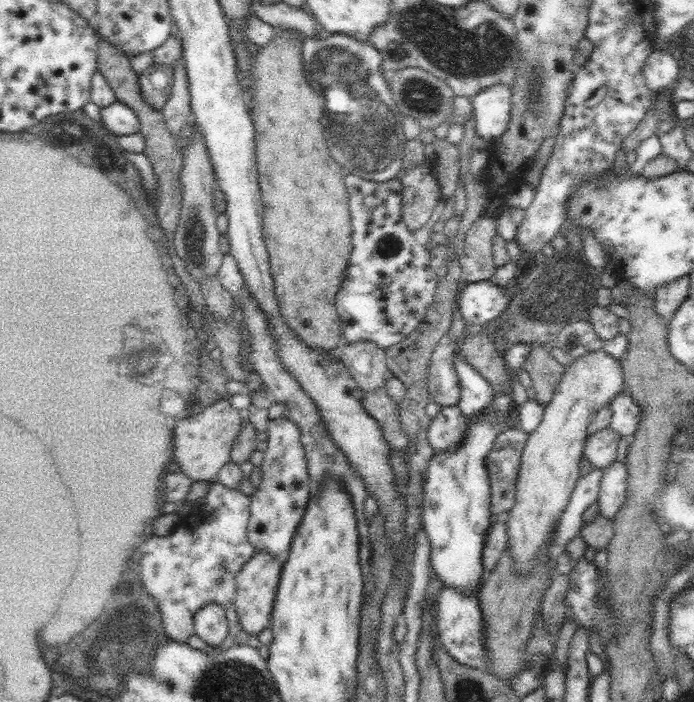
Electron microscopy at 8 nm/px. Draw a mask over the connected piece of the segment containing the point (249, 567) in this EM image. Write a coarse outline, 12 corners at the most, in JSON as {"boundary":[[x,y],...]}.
{"boundary":[[256,550],[236,576],[248,635],[271,623],[283,562]]}

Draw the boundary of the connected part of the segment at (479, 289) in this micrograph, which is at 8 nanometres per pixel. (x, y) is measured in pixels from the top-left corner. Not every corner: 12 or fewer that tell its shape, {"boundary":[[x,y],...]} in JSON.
{"boundary":[[489,280],[466,284],[458,307],[470,328],[509,305]]}

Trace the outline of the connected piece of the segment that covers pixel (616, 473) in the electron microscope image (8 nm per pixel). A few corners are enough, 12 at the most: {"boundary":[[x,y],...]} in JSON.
{"boundary":[[627,466],[603,469],[597,503],[612,519],[627,497]]}

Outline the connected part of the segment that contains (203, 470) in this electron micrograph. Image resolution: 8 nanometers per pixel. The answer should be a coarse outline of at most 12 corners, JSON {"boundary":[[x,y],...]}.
{"boundary":[[220,398],[174,430],[174,458],[194,482],[231,461],[245,412]]}

